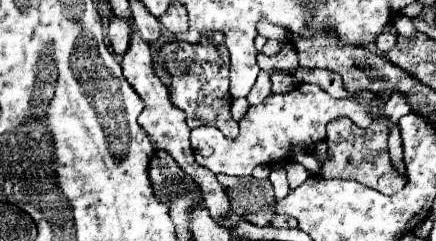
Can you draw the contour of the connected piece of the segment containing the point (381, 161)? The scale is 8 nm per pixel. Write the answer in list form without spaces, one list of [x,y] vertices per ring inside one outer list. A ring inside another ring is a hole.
[[[392,93],[390,101],[384,107],[382,119],[374,121],[366,129],[360,129],[358,125],[354,125],[346,117],[330,121],[326,125],[326,129],[328,129],[326,143],[328,143],[330,159],[322,165],[320,177],[324,177],[324,179],[352,179],[352,181],[358,181],[358,183],[362,183],[362,185],[366,185],[370,189],[380,191],[382,195],[394,195],[396,191],[400,191],[404,187],[406,179],[400,177],[396,173],[396,169],[392,167],[392,163],[390,163],[388,135],[390,135],[392,125],[396,125],[398,119],[402,115],[406,115],[406,113],[410,113],[408,101],[404,101],[404,97],[400,97],[400,93]]]

